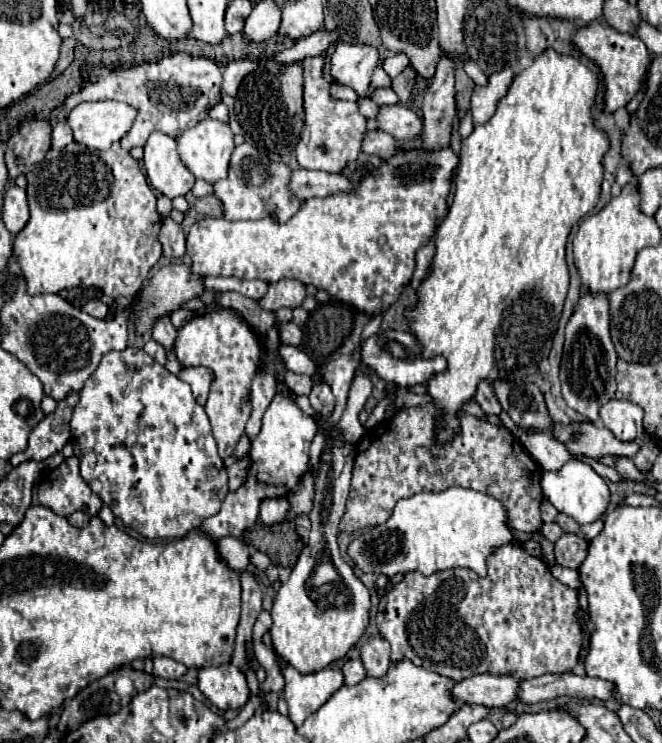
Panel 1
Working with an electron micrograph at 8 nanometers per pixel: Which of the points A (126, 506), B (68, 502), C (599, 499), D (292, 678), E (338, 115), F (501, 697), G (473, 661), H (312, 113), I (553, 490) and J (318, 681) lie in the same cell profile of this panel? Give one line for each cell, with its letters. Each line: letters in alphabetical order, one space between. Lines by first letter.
A
B
C I
D J
E H
F
G

